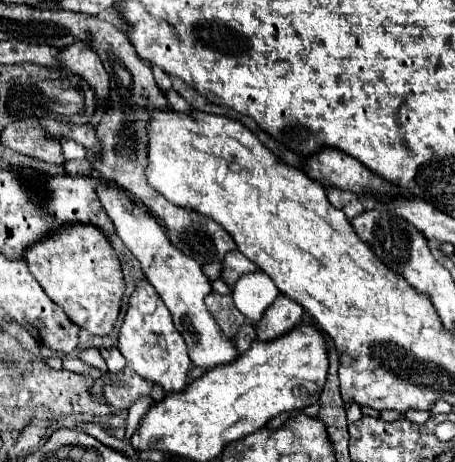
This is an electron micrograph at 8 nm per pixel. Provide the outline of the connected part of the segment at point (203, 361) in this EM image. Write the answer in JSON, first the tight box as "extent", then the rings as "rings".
{"extent":[97,187,241,369],"rings":[[[97,187],[97,195],[99,195],[107,215],[113,219],[117,235],[123,239],[125,247],[137,257],[147,281],[157,289],[159,297],[163,299],[165,307],[169,309],[177,331],[183,335],[183,339],[187,343],[187,351],[189,351],[193,365],[201,367],[201,369],[213,369],[217,365],[227,365],[227,363],[235,361],[241,355],[237,351],[237,345],[233,343],[233,339],[229,339],[221,333],[219,325],[213,321],[211,313],[207,311],[207,307],[203,303],[203,297],[209,295],[213,289],[211,289],[209,277],[201,271],[201,265],[197,261],[193,261],[191,257],[185,257],[185,253],[177,251],[175,245],[169,243],[165,233],[161,233],[155,219],[149,217],[147,213],[139,211],[115,187]]]}

